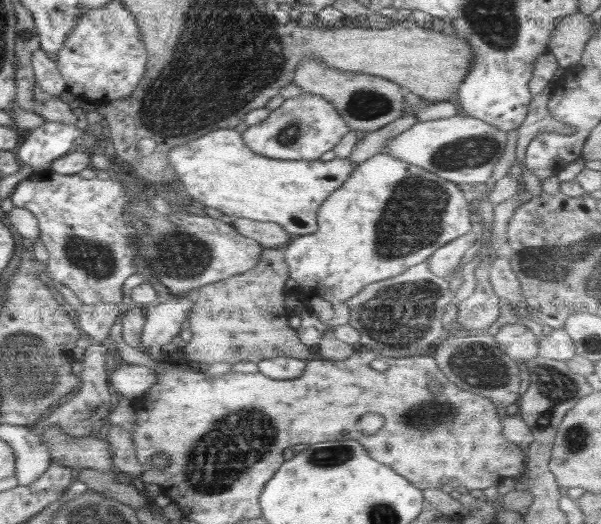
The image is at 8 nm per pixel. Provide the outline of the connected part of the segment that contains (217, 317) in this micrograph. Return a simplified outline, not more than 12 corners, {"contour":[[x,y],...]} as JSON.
{"contour":[[282,248],[199,287],[181,358],[305,360]]}

